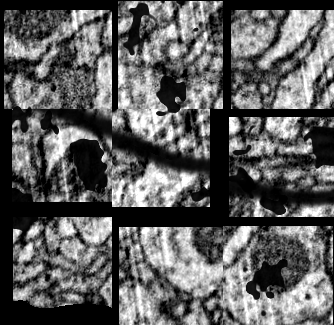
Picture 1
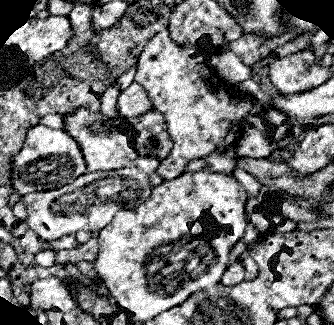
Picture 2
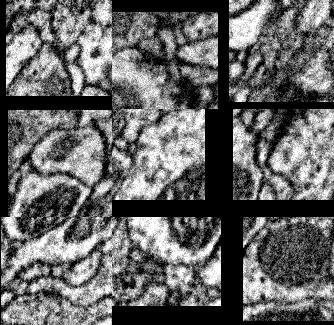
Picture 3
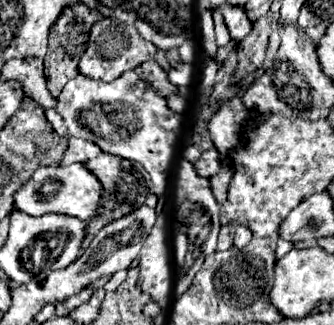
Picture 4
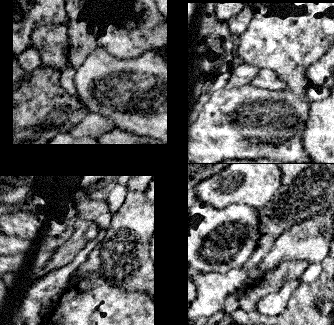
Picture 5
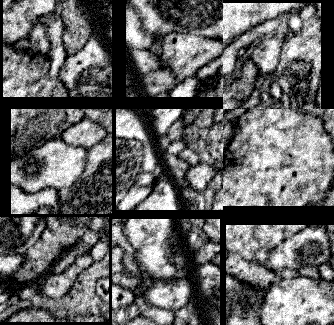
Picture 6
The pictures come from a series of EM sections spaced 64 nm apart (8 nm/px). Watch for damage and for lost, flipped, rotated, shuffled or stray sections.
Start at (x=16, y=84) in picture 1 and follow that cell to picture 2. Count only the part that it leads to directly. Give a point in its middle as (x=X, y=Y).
(x=73, y=80)

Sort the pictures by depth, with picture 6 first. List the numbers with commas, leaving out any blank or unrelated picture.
6, 5, 4, 3, 2, 1

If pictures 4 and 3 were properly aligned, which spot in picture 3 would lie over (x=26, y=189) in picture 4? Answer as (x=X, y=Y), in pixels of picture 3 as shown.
(x=35, y=152)

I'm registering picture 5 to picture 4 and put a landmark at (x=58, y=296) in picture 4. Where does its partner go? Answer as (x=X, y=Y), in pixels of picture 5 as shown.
(x=245, y=286)

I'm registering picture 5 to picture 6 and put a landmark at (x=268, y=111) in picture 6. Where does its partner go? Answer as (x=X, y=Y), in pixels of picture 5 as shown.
(x=82, y=285)

